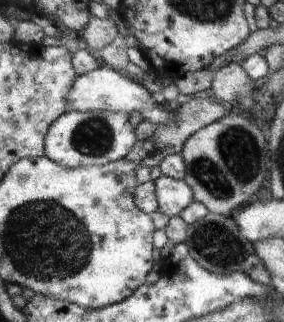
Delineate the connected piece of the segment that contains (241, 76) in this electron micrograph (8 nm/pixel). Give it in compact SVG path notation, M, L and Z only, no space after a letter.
M230 63L214 73L209 94L220 100L232 102L250 94L254 88L252 81L240 63Z

